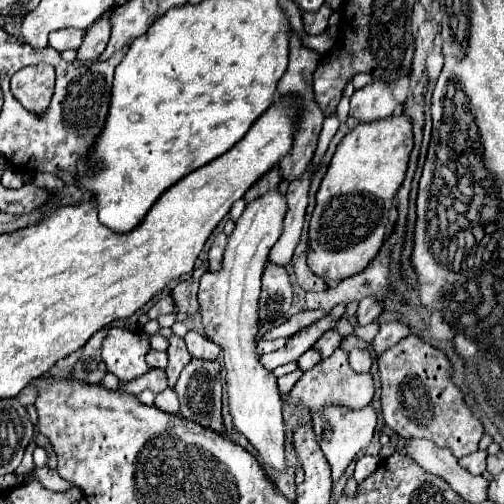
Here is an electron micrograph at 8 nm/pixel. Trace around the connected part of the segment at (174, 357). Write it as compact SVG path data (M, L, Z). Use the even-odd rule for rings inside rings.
M171 336L169 338L169 366L167 366L167 382L169 382L169 388L175 386L181 370L191 362L191 354L187 352L185 348L185 340L179 338L179 336Z

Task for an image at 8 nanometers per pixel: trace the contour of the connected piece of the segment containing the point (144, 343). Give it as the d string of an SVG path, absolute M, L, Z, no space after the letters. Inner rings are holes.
M115 326L107 332L101 344L101 358L107 372L115 374L121 382L127 382L151 370L145 362L149 350L149 336L145 332L131 332L129 328Z

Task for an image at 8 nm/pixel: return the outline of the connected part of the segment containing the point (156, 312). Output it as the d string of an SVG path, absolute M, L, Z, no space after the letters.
M169 294L169 296L163 296L159 302L153 304L153 308L149 310L149 318L157 318L161 314L171 314L171 312L175 312L175 302Z

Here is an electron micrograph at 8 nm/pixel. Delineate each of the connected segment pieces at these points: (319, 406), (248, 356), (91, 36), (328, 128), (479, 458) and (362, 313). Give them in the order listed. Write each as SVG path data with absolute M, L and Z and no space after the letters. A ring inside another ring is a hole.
M337 348L329 358L323 358L315 368L307 370L303 378L291 388L289 396L301 406L303 412L311 414L323 410L327 404L343 404L349 408L363 408L373 400L373 378L371 374L359 374L349 366L349 354L343 348Z
M269 190L263 198L251 202L235 224L229 236L221 268L207 272L199 286L199 306L203 316L203 328L209 340L223 348L227 370L227 392L235 428L255 446L259 460L277 470L285 470L285 432L281 418L281 394L277 388L277 376L267 370L257 354L259 334L259 290L261 274L267 264L271 246L283 232L283 218L287 214L287 200L279 190Z
M101 18L93 26L89 26L83 46L77 50L77 60L83 62L97 60L109 42L109 34L111 34L111 22L107 18Z
M337 116L325 118L325 122L323 122L323 130L321 130L321 136L319 136L319 146L317 146L317 154L313 156L313 158L315 158L315 170L319 168L319 162L321 162L321 158L323 158L325 150L327 150L329 142L331 142L331 138L335 136L337 128L339 128L339 120L337 120Z
M477 450L475 454L471 456L463 456L459 460L459 464L469 470L471 474L483 474L485 472L485 458L487 458L487 452L485 450Z
M363 298L359 302L359 310L357 310L359 324L365 326L365 324L377 320L381 312L383 312L383 302L381 300L377 300L377 298Z

